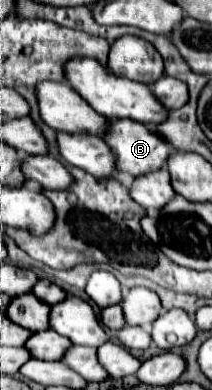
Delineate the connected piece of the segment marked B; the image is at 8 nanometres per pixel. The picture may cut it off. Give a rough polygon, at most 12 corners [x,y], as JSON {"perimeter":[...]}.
{"perimeter":[[112,121],[104,141],[118,169],[162,169],[174,151],[156,131]]}

